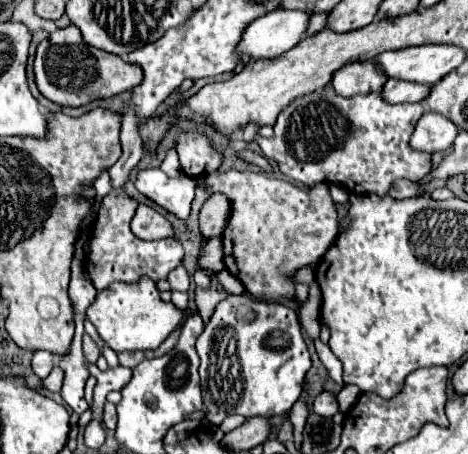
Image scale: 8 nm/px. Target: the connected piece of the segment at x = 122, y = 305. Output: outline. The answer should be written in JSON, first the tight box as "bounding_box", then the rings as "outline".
{"bounding_box":[88,278,184,352],"outline":[[[142,278],[134,284],[110,284],[96,294],[96,300],[88,306],[88,318],[96,326],[100,338],[114,352],[124,350],[156,350],[168,334],[180,324],[184,312],[174,304],[166,304],[152,280]]]}

